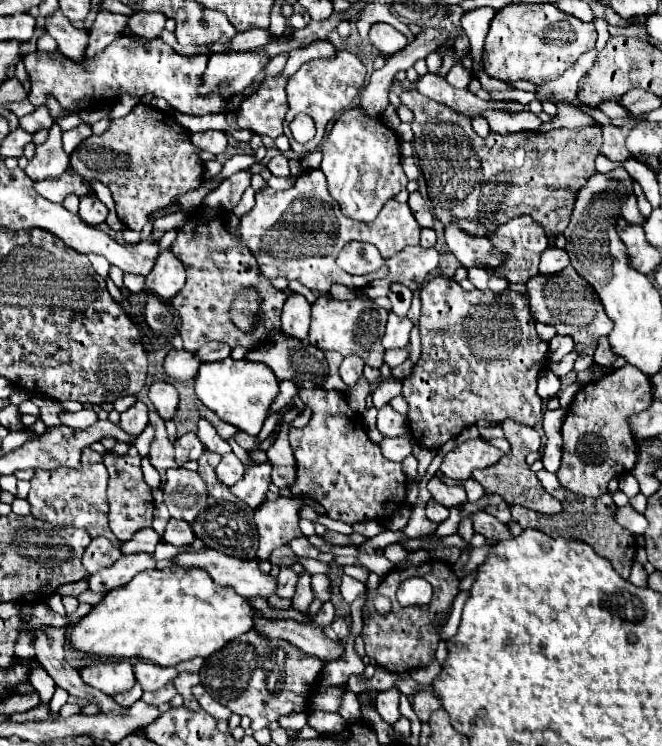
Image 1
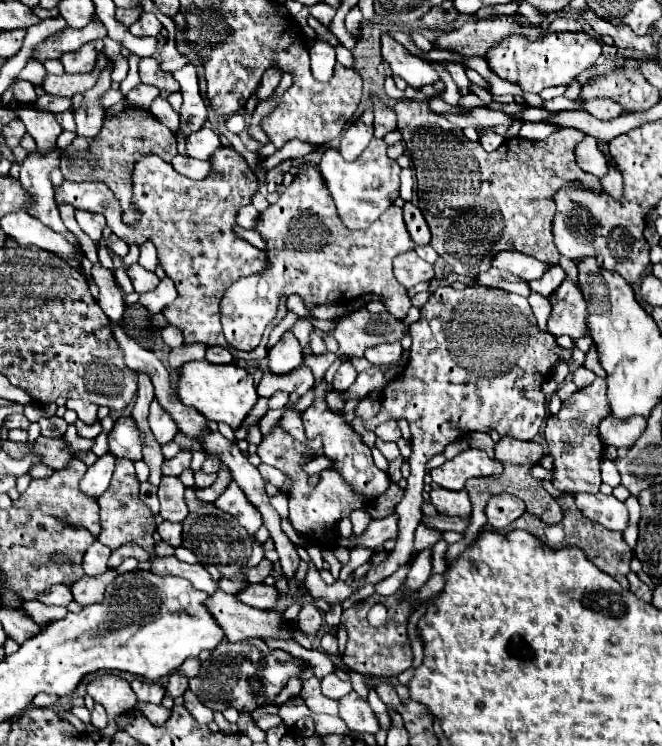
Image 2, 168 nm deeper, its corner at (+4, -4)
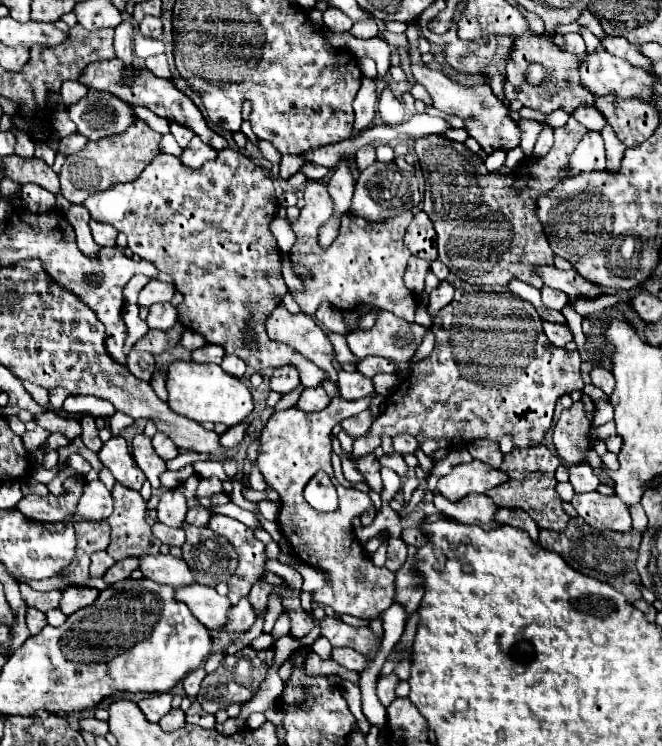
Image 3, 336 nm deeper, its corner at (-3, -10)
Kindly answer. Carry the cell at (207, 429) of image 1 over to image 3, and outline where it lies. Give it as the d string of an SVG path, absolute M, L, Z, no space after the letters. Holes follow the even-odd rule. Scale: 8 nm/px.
M212 476L212 478L202 478L196 496L210 496L210 494L214 494L214 492L222 492L222 482L220 482L216 476Z

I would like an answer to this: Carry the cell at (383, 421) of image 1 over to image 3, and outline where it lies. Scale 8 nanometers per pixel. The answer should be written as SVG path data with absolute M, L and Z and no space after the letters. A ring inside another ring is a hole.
M398 434L398 436L394 436L392 440L394 440L394 450L396 450L398 454L408 454L408 452L412 454L412 452L418 448L416 438L410 436L410 434Z

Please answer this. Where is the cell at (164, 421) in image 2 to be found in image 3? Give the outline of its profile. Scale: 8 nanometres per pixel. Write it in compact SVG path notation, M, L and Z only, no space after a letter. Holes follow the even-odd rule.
M156 432L156 436L152 438L152 446L154 446L156 454L162 456L164 460L172 460L172 458L176 458L180 454L178 446L174 446L170 436L166 436L164 432Z

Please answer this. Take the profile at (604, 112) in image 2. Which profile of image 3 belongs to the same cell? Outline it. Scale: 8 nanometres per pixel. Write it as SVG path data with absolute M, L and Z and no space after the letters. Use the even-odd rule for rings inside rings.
M580 106L580 108L576 108L574 116L576 116L576 120L578 120L580 124L584 124L588 130L600 132L600 130L606 126L606 118L602 116L602 112L598 112L596 106L586 106L586 108Z

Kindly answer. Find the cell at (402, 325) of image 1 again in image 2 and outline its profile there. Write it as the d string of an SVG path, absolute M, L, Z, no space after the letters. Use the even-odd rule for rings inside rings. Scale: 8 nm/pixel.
M393 342L393 344L379 344L379 346L373 346L373 348L367 348L365 350L365 358L375 364L375 366L381 366L381 364L393 364L401 358L401 344L399 342Z

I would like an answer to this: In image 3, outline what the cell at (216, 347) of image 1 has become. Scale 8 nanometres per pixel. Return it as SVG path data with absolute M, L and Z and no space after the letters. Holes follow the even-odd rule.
M226 354L220 366L222 366L224 372L228 372L228 374L232 374L232 376L236 376L236 378L244 376L244 372L246 372L246 364L244 364L242 360L238 360L238 356L228 356L228 354Z

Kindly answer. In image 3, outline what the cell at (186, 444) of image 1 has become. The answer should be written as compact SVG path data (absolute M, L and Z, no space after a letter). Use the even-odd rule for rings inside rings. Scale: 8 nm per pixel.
M184 466L184 468L176 470L176 472L166 470L166 472L160 476L160 482L162 482L164 488L170 488L170 490L172 490L172 488L182 486L184 480L186 480L188 476L192 476L192 474L194 474L194 468L192 468L192 466Z

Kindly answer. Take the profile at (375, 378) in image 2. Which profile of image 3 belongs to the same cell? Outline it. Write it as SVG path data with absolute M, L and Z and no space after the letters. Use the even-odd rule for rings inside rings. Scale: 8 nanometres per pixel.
M366 396L364 400L347 401L342 397L335 397L328 408L319 412L298 412L296 408L276 412L262 428L262 444L258 452L258 466L264 474L268 486L278 490L280 494L280 516L278 524L282 534L290 542L294 554L304 564L310 564L322 572L326 572L332 580L330 586L314 592L314 600L332 606L334 612L358 616L358 618L376 618L394 602L394 572L388 568L376 568L370 558L364 556L364 548L360 546L358 538L352 532L352 520L362 516L372 504L370 496L346 486L340 486L334 478L332 462L330 462L330 432L332 428L348 416L356 416L370 406L374 396ZM316 472L326 472L336 490L338 490L338 510L334 512L318 512L314 510L302 496L304 486ZM356 570L366 574L366 580L356 580Z

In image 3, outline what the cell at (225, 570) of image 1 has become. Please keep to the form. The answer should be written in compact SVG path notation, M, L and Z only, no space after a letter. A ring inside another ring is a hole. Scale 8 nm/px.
M172 554L142 556L140 570L146 578L150 578L158 584L168 584L174 588L184 588L184 586L196 584L188 564L182 558L174 558Z

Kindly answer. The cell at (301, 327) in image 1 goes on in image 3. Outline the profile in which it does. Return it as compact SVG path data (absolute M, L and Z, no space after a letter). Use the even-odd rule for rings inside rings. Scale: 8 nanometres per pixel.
M292 366L276 368L270 378L270 388L278 394L288 394L298 386L300 386L300 376L298 376L298 370L294 370Z

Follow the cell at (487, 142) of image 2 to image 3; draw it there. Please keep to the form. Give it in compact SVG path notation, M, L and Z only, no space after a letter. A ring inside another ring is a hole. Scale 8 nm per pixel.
M498 148L498 150L494 150L494 152L484 160L484 164L486 164L486 168L488 168L490 172L494 172L494 170L498 170L498 168L504 166L504 160L506 160L506 152L504 152L502 148Z

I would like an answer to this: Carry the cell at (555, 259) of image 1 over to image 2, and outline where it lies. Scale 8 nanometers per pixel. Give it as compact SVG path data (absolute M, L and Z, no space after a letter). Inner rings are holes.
M559 264L551 266L551 270L547 270L547 274L541 278L541 280L535 280L535 282L529 282L531 284L531 290L541 294L541 296L551 296L559 286L561 282L565 280L565 272L561 270Z

